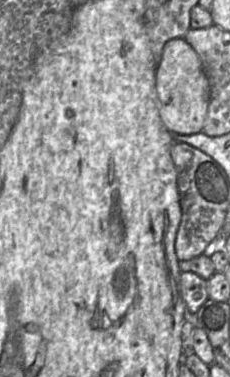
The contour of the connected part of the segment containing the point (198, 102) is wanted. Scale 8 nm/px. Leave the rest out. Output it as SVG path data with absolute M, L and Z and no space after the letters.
M174 38L165 43L156 72L156 90L161 119L172 134L202 132L209 106L210 85L198 54L184 38Z

